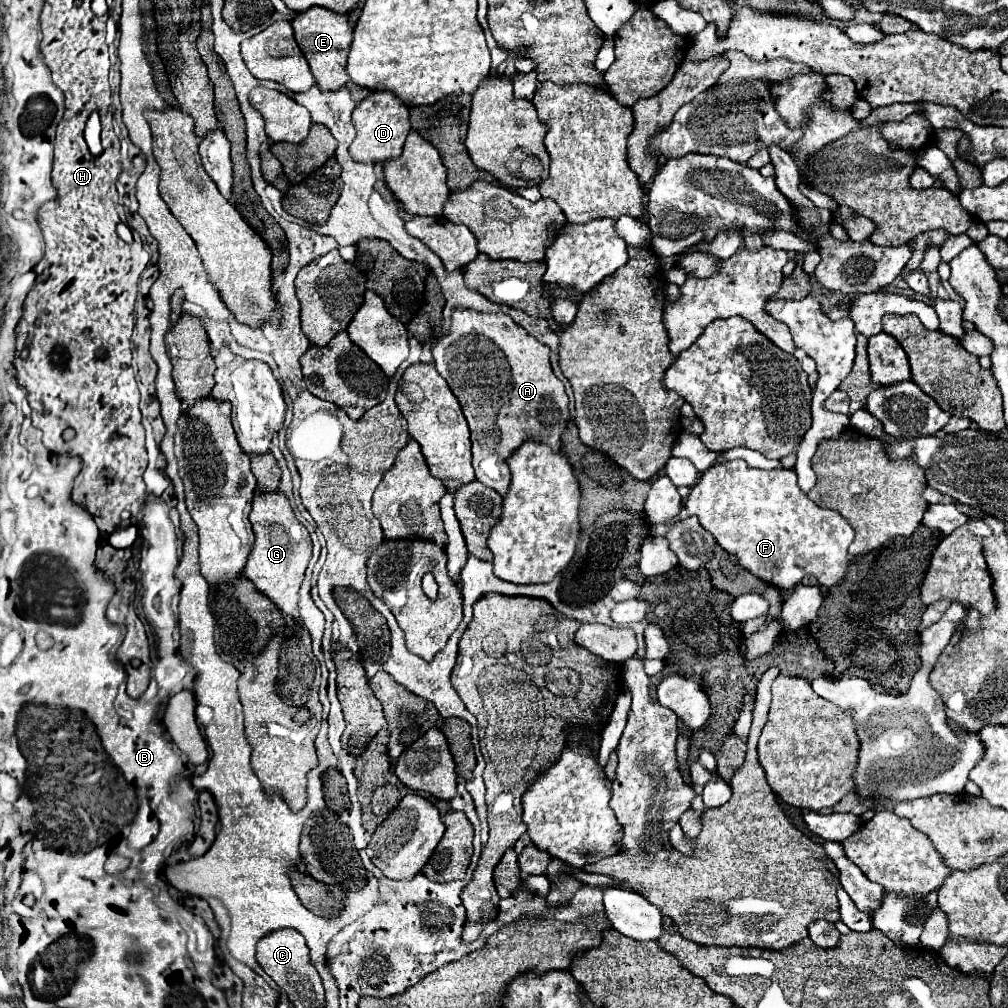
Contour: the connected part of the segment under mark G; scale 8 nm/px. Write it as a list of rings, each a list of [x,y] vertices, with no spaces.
[[[256,492],[252,500],[250,510],[250,522],[254,528],[254,548],[246,562],[244,576],[252,580],[258,592],[262,592],[270,602],[288,618],[292,618],[296,624],[302,622],[298,614],[298,590],[304,580],[306,566],[312,556],[312,540],[308,530],[298,522],[294,516],[290,502],[282,492],[268,492],[260,494]]]

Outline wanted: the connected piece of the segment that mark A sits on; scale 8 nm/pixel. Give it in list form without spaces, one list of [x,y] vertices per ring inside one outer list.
[[[456,308],[452,312],[450,332],[432,346],[436,370],[448,382],[450,390],[458,398],[462,412],[470,426],[472,440],[472,464],[476,480],[494,488],[500,494],[508,492],[510,472],[506,458],[528,438],[540,440],[550,448],[560,448],[560,436],[568,420],[568,396],[564,384],[554,376],[550,366],[550,348],[532,338],[522,326],[518,326],[504,312],[476,312],[470,308]]]

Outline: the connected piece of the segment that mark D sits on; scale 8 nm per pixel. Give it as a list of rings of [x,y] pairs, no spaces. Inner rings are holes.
[[[390,90],[372,92],[366,96],[352,114],[352,122],[356,126],[356,140],[350,146],[352,158],[356,162],[384,162],[388,158],[396,158],[402,152],[404,140],[410,134],[410,112],[408,106]]]

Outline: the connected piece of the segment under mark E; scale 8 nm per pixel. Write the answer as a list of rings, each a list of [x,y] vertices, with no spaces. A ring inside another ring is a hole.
[[[312,6],[306,12],[300,12],[292,20],[292,28],[294,28],[294,38],[316,78],[316,86],[322,92],[338,90],[340,86],[346,86],[346,82],[350,80],[346,72],[346,56],[350,52],[350,42],[352,42],[352,28],[348,24],[348,16],[336,14],[322,6]]]

